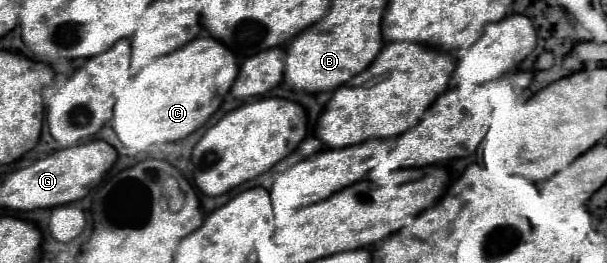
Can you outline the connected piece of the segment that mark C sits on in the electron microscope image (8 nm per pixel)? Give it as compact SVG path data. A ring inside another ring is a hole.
M128 37L128 41L130 41L130 67L128 67L130 79L116 83L116 89L112 89L118 93L118 97L114 103L114 115L108 125L116 131L124 147L134 149L138 153L146 151L148 145L180 141L188 137L192 131L196 131L200 125L204 125L210 119L210 115L220 107L224 95L230 91L230 85L234 83L234 77L238 75L234 55L212 37L196 37L194 41L186 43L180 49L174 49L168 55L150 57L150 61L146 61L138 69L134 67L134 37Z

